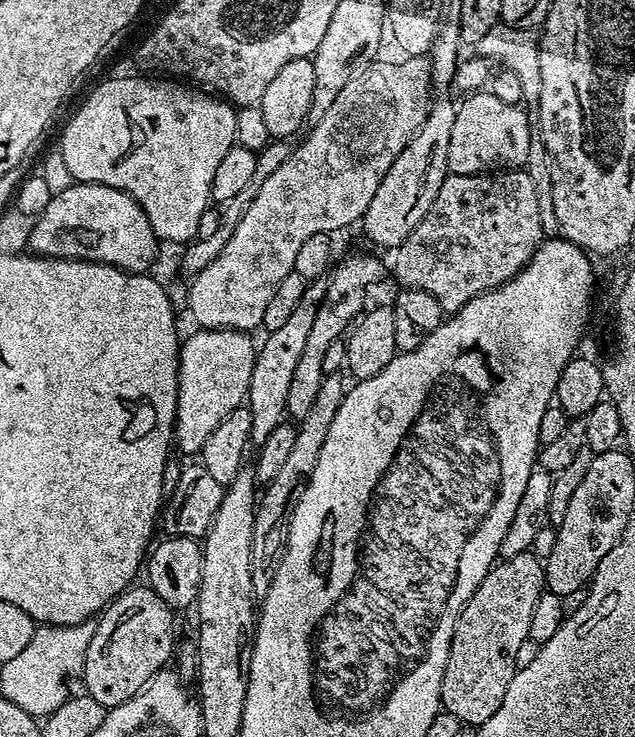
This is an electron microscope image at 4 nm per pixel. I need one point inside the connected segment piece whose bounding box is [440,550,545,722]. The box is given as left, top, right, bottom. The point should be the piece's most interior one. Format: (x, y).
(474, 674)

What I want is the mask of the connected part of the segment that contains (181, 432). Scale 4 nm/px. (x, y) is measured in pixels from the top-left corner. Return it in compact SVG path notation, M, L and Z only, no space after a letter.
M204 328L183 337L176 369L176 418L174 436L186 451L201 447L206 433L215 428L229 410L245 399L252 373L254 340L244 332L215 332Z

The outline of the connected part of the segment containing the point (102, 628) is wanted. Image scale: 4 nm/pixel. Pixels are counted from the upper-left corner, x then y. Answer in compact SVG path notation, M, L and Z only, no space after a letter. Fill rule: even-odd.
M129 586L108 601L95 621L89 646L84 651L83 687L105 709L129 700L155 672L167 665L164 663L167 660L169 662L174 652L173 609L162 598L158 598L153 588L136 587Z

